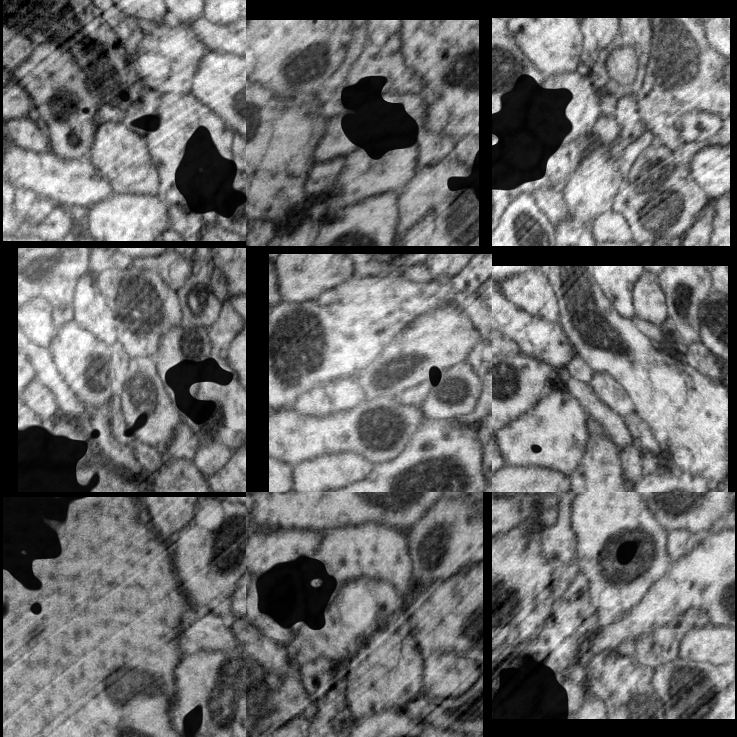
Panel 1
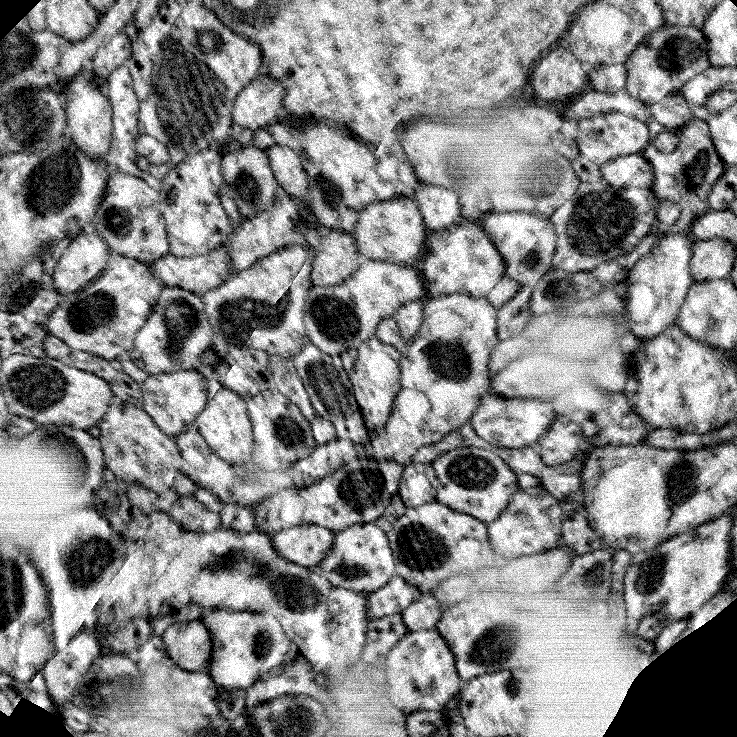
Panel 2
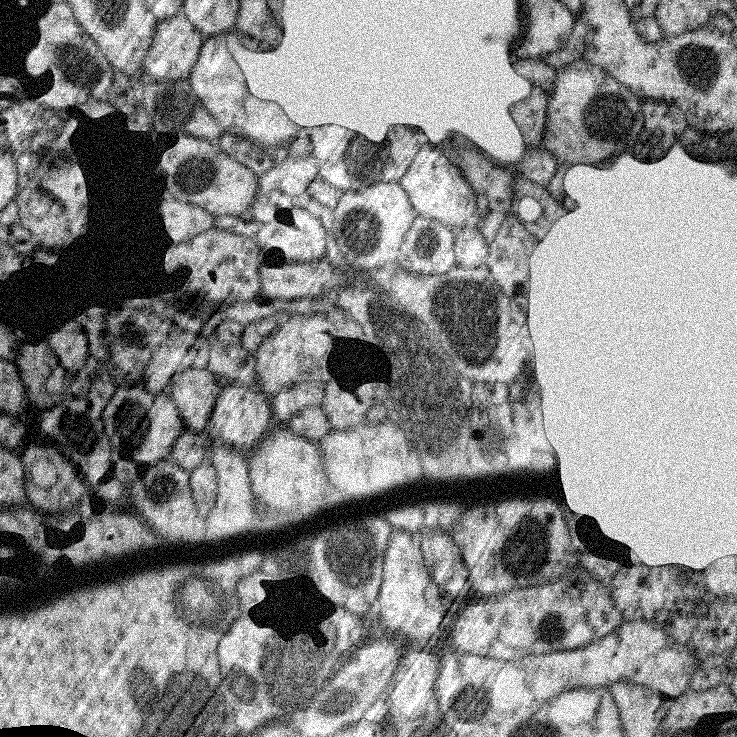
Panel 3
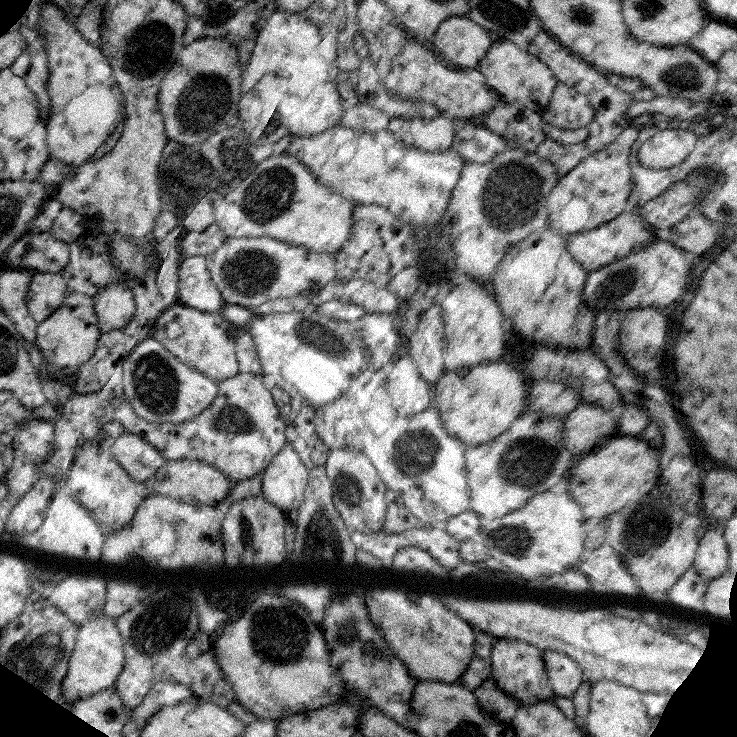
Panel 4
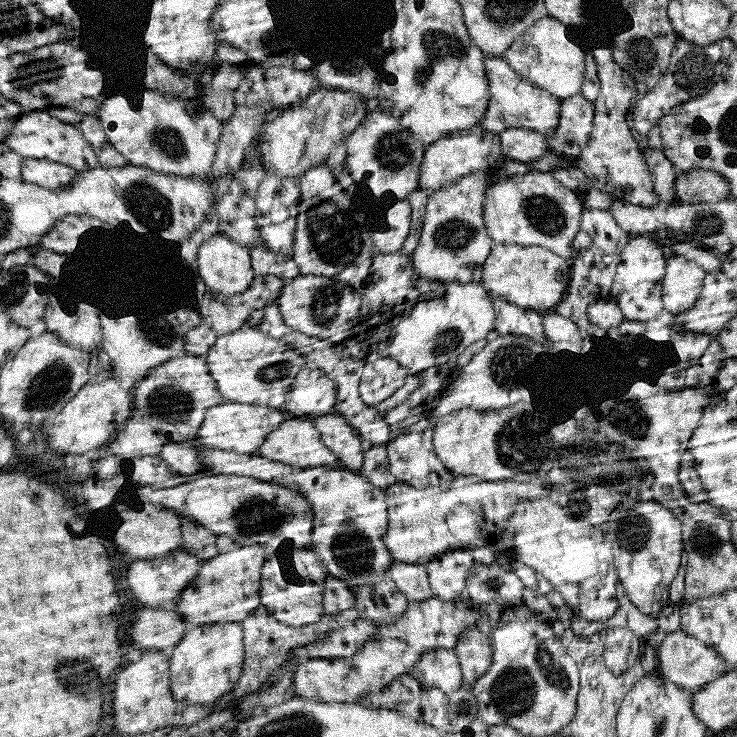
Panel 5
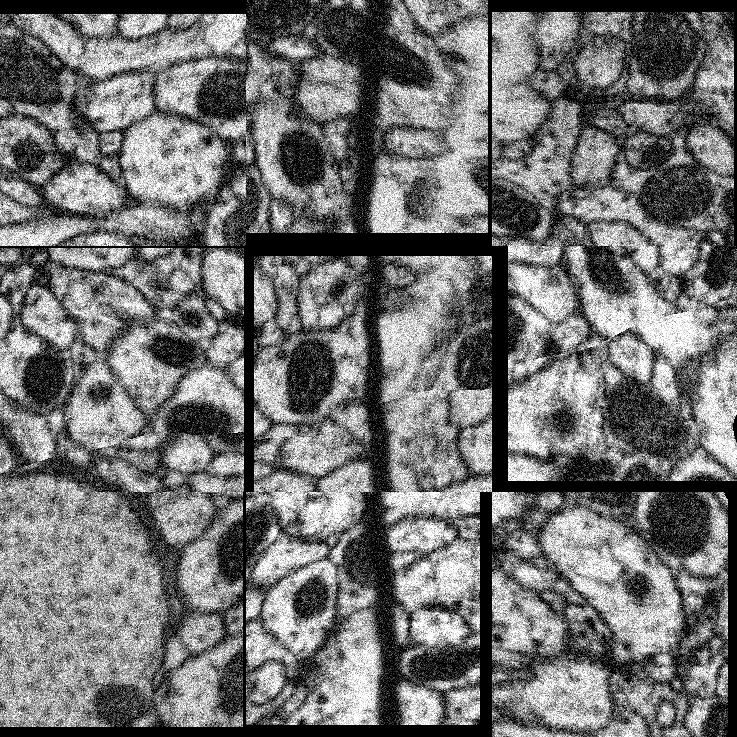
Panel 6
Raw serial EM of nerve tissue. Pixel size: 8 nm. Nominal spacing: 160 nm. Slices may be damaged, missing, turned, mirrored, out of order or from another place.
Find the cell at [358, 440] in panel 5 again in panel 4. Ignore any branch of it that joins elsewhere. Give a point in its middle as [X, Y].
[425, 340]

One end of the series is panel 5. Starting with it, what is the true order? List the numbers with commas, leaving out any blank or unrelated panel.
5, 4, 6, 1, 2, 3

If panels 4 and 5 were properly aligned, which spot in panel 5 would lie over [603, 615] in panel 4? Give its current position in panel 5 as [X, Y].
[43, 230]

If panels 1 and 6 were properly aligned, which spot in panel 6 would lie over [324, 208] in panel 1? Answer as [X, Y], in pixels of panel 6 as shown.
[345, 168]

